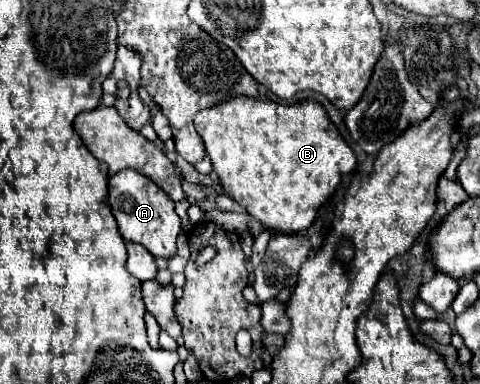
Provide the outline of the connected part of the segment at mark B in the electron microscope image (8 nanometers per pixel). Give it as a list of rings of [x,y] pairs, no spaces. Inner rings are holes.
[[[236,96],[224,104],[204,110],[194,116],[194,126],[204,140],[206,152],[212,160],[214,172],[222,180],[222,190],[248,210],[250,216],[260,220],[266,228],[276,232],[304,232],[312,226],[320,206],[342,184],[342,178],[356,168],[356,154],[344,142],[338,128],[330,122],[324,108],[314,100],[296,104],[266,102],[258,98]]]

